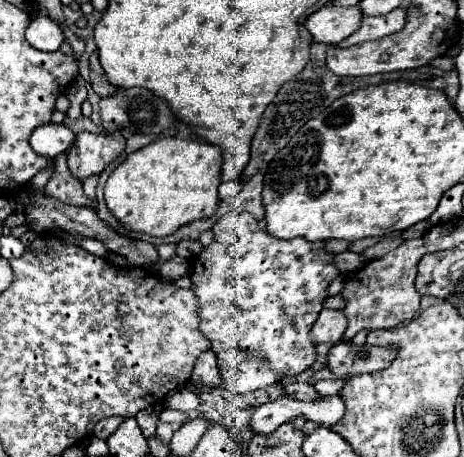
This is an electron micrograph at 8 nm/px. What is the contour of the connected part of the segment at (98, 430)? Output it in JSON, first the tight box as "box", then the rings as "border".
{"box":[93,417,123,440],"border":[[[107,417],[107,419],[101,419],[93,431],[93,434],[103,440],[106,440],[119,425],[123,423],[123,417]]]}

